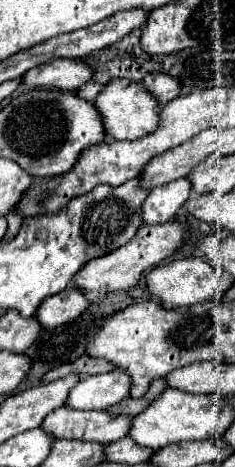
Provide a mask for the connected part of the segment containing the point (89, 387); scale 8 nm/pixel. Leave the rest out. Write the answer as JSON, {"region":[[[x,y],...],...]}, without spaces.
{"region":[[[121,370],[87,376],[69,392],[67,406],[77,410],[105,410],[127,398],[129,390],[131,378]]]}

